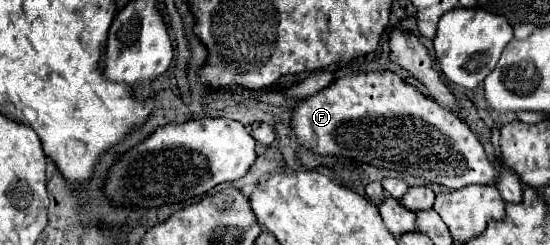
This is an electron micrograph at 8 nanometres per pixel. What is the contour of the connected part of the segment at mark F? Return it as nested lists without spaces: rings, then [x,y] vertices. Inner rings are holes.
[[[391,70],[353,72],[343,78],[337,78],[317,94],[299,100],[291,114],[291,128],[301,146],[311,150],[313,154],[321,156],[353,154],[355,160],[373,164],[377,168],[409,174],[425,182],[435,182],[453,190],[459,190],[469,184],[489,184],[499,176],[497,168],[493,166],[479,138],[469,130],[469,126],[457,114],[441,108],[433,98],[425,96],[421,90],[417,90]]]

